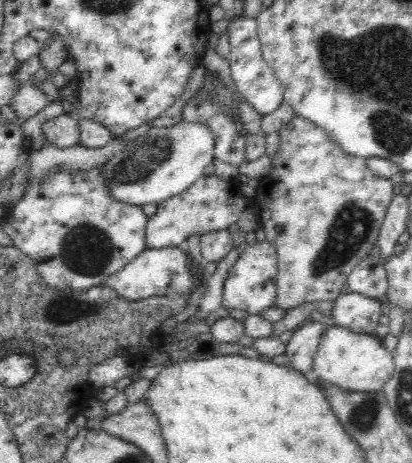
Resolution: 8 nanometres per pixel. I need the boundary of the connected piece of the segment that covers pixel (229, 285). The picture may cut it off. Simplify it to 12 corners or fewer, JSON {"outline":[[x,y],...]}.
{"outline":[[249,245],[227,271],[221,307],[276,306],[278,254]]}

